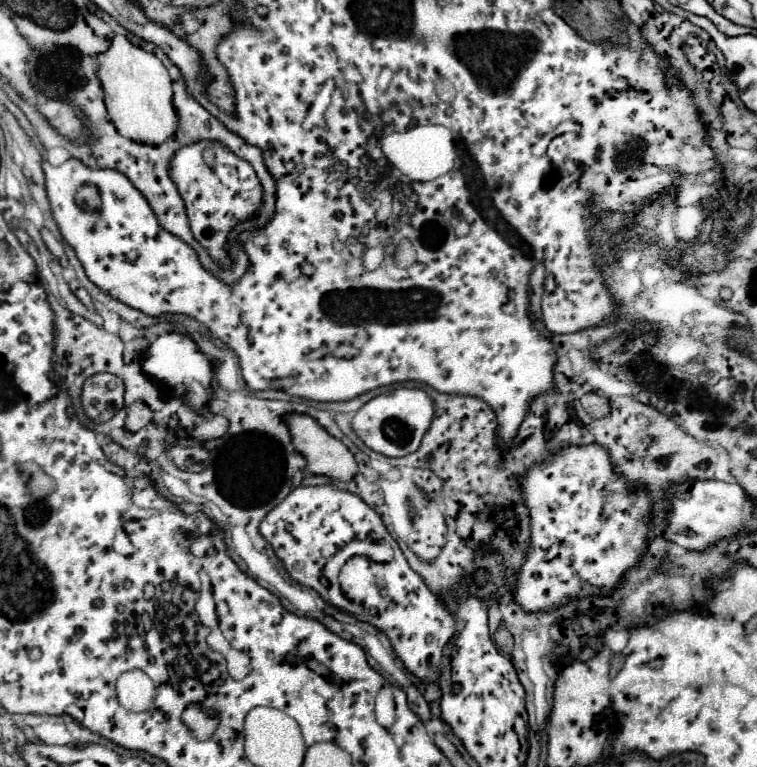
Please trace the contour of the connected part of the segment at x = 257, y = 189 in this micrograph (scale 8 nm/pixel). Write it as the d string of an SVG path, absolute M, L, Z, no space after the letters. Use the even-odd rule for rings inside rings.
M196 141L180 147L170 159L170 179L178 187L180 197L184 199L190 229L194 237L208 249L214 261L228 267L230 257L224 249L226 237L230 229L254 215L262 205L262 185L252 169L252 165L238 155L234 155L228 147L218 141ZM208 151L214 159L208 159Z

